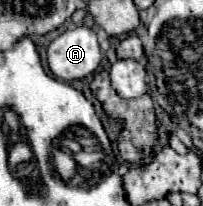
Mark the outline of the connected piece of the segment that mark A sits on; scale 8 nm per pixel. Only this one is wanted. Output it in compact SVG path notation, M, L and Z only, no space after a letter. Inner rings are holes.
M74 26L54 38L48 46L50 72L66 82L86 78L102 60L96 34L86 26Z

